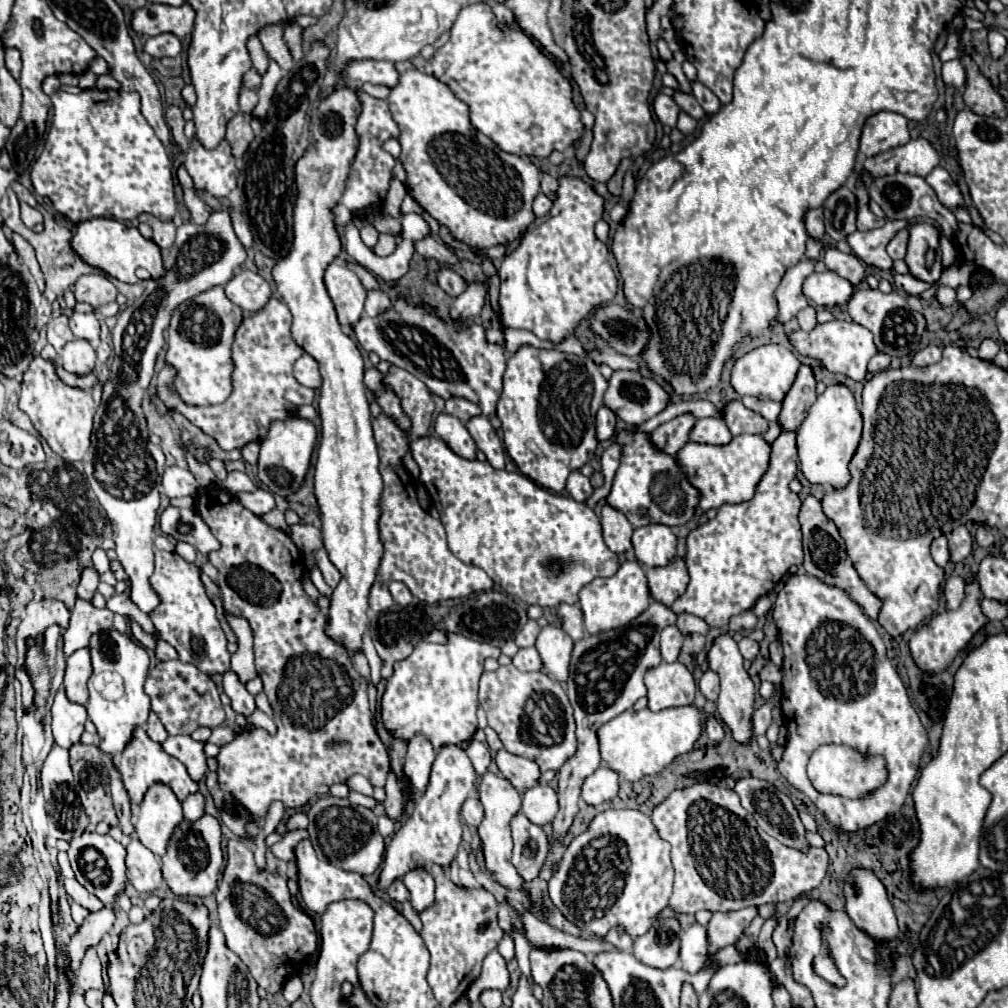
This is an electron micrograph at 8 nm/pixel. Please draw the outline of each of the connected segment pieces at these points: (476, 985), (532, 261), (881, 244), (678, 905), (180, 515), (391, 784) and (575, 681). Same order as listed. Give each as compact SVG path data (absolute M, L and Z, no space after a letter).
M497 950L489 952L483 962L481 976L467 990L467 998L471 1002L475 1002L481 994L481 990L487 990L487 988L497 988L503 992L507 988L507 980L509 980L509 976L507 976L507 966L505 966L503 956Z
M561 178L557 200L549 212L549 218L537 218L527 232L523 234L519 246L509 252L499 268L501 276L501 292L499 292L499 314L491 318L501 330L519 328L529 330L541 340L559 342L573 334L577 324L599 304L609 302L617 294L617 278L613 268L607 262L609 250L607 246L595 238L593 226L601 220L603 214L603 198L593 192L589 184L579 178Z
M887 220L885 226L867 230L867 232L853 232L847 242L857 258L861 258L867 266L875 266L879 270L891 270L893 260L887 256L887 244L895 232L907 228L907 220Z
M693 784L683 790L675 790L653 808L653 824L657 826L663 840L671 844L671 860L675 868L675 888L669 900L669 908L675 914L695 914L699 910L715 912L733 912L743 910L747 906L761 904L779 904L779 902L795 902L801 896L807 896L815 890L827 872L829 856L825 848L809 846L807 852L799 852L797 848L787 848L779 844L773 836L763 832L755 818L741 806L739 796L729 788L719 788L715 784Z
M169 506L159 518L159 526L163 534L193 544L205 556L209 556L213 550L219 550L219 540L211 534L209 526L195 510Z
M389 774L389 780L387 780L387 798L383 802L385 810L387 810L387 816L393 818L393 820L403 820L403 802L401 802L401 786L397 784L395 776Z
M653 600L645 614L635 618L625 634L623 628L601 632L595 636L585 636L573 648L569 680L567 680L567 694L571 706L575 710L575 724L577 724L577 752L569 758L559 770L559 812L553 820L553 836L555 842L563 840L573 824L573 818L579 812L579 790L583 780L593 774L601 766L599 746L597 746L597 728L615 716L629 710L639 698L645 696L643 676L649 668L655 668L661 662L659 654L659 636L663 628L675 624L675 614L665 604Z

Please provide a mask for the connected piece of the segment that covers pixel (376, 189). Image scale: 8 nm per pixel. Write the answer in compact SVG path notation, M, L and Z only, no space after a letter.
M351 86L351 88L359 96L359 102L361 102L361 114L355 124L359 142L357 142L355 160L353 160L351 170L345 180L345 192L335 208L335 212L339 212L337 222L349 222L355 214L361 212L361 206L381 206L381 202L389 190L389 182L393 178L393 168L395 168L395 158L383 150L383 144L391 138L399 138L399 126L395 124L391 112L389 112L387 100L377 100L377 98L365 94L357 86Z

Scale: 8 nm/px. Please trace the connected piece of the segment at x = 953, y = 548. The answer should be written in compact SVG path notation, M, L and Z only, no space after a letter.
M965 526L955 528L951 532L951 538L949 538L951 562L961 562L963 558L967 558L971 554L971 546L973 546L973 538L971 538L969 530Z

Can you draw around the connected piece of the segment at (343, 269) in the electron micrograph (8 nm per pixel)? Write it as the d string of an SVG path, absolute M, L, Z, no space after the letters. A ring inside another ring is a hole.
M331 262L325 270L325 286L335 304L341 326L353 326L361 318L367 298L367 290L359 278L345 264Z

